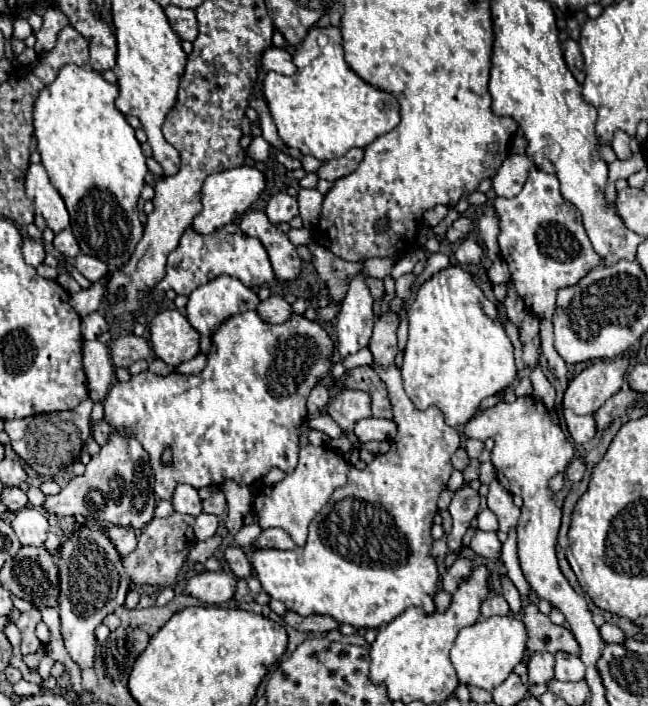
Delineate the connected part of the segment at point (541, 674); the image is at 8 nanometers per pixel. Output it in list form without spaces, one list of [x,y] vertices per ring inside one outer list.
[[[535,652],[529,656],[527,662],[527,672],[529,672],[529,682],[531,684],[547,684],[553,680],[553,654],[549,652]]]

